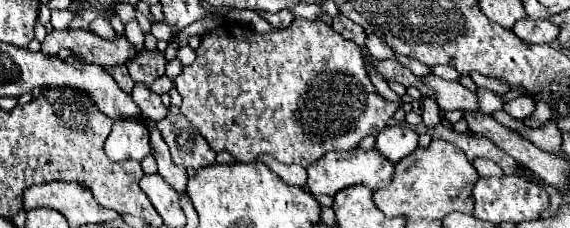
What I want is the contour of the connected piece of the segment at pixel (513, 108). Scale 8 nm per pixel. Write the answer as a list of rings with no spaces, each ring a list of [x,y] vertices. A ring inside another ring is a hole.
[[[521,96],[521,98],[505,102],[503,110],[509,116],[513,116],[515,120],[525,120],[525,118],[529,118],[535,112],[535,100],[531,96]]]

